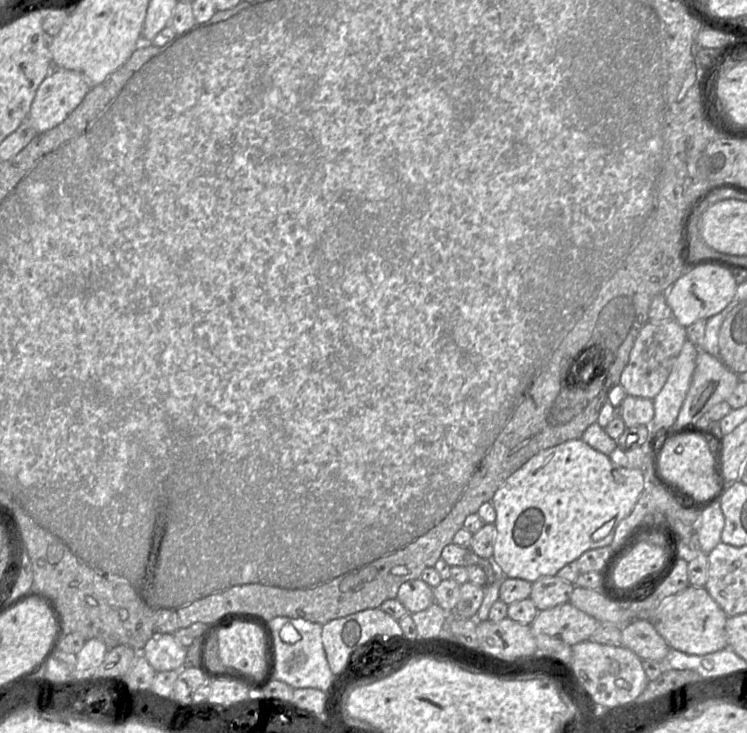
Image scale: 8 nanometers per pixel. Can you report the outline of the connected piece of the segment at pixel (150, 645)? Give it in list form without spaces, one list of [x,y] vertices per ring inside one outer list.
[[[154,634],[141,651],[156,672],[180,671],[186,654],[187,648],[171,634]]]

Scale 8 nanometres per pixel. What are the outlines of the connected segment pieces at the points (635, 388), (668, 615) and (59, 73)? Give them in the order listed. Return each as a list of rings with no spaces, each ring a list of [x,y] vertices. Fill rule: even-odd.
[[[673,318],[667,321],[648,322],[638,334],[619,384],[626,395],[653,400],[666,383],[672,367],[687,339],[686,328]]]
[[[688,586],[685,590],[678,593],[677,595],[668,599],[661,607],[659,607],[655,612],[654,615],[650,619],[640,619],[640,620],[649,620],[651,624],[654,626],[656,631],[661,635],[661,637],[666,641],[670,649],[675,649],[685,654],[690,655],[706,655],[710,653],[714,653],[717,651],[721,651],[728,647],[728,639],[727,639],[727,632],[726,632],[726,621],[728,616],[722,610],[722,608],[717,604],[717,602],[709,595],[707,590],[704,587],[695,587],[695,586]]]
[[[53,68],[36,91],[28,120],[38,134],[46,132],[63,122],[90,89],[80,73]]]

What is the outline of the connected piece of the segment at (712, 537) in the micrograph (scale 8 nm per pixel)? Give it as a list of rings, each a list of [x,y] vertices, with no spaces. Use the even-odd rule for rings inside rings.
[[[720,502],[706,509],[698,518],[696,526],[696,544],[699,549],[708,554],[719,542],[724,528],[724,515]]]

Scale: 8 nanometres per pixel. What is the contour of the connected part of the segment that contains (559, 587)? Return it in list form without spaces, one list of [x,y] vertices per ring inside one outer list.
[[[557,576],[542,577],[532,584],[530,599],[539,611],[545,611],[570,602],[574,589],[574,583]]]

